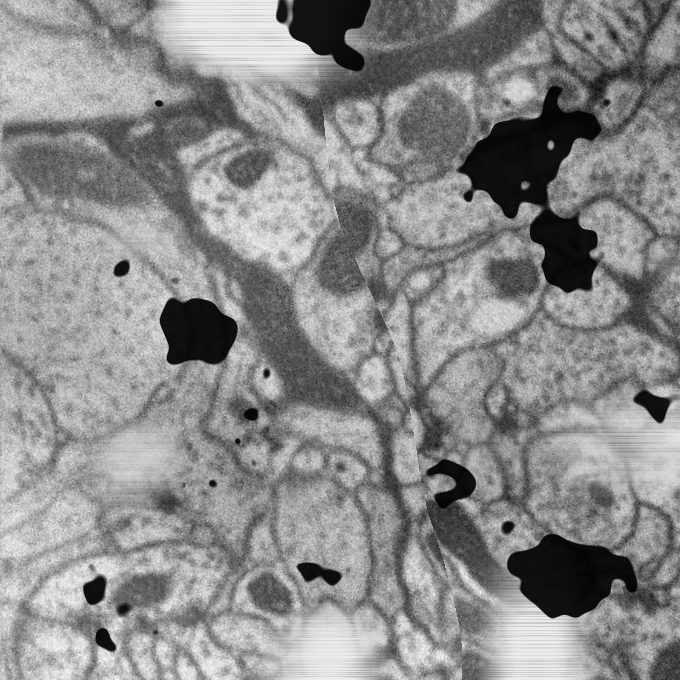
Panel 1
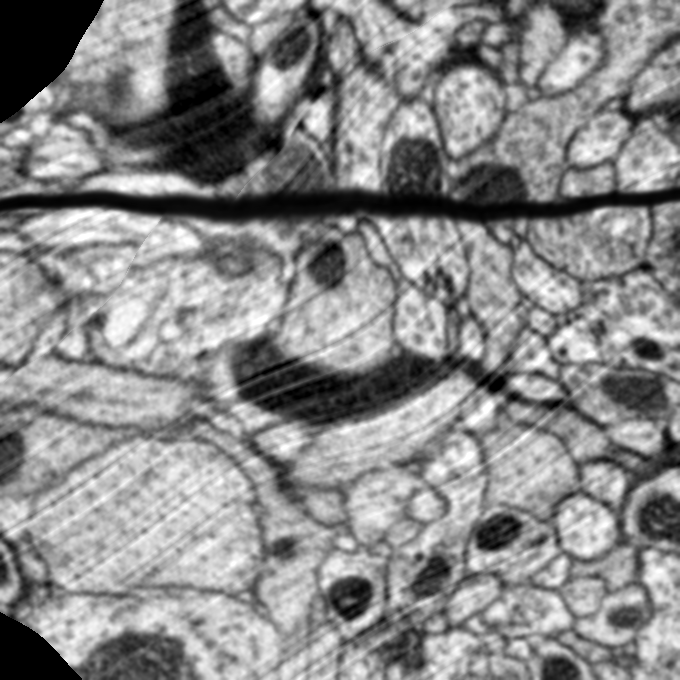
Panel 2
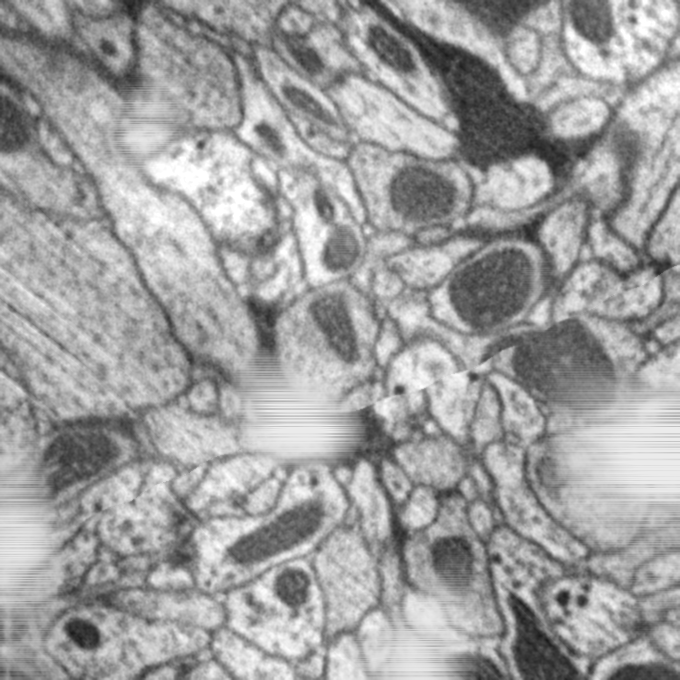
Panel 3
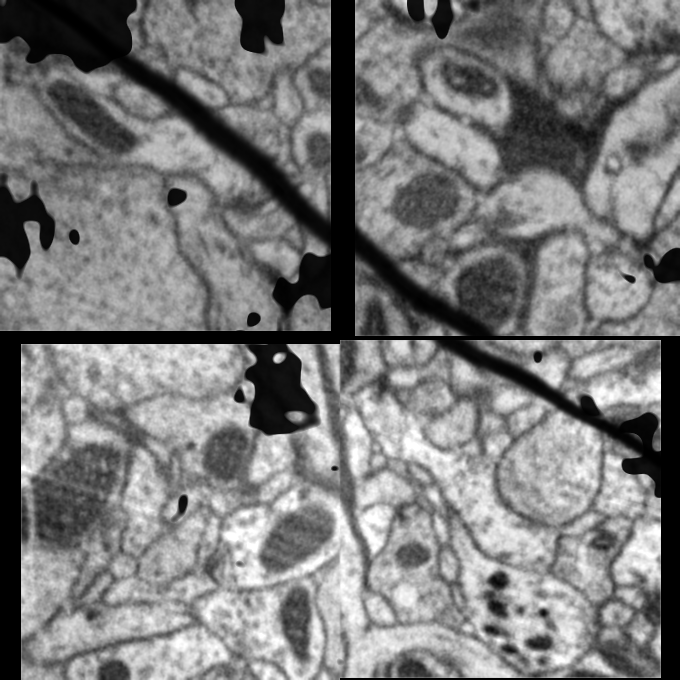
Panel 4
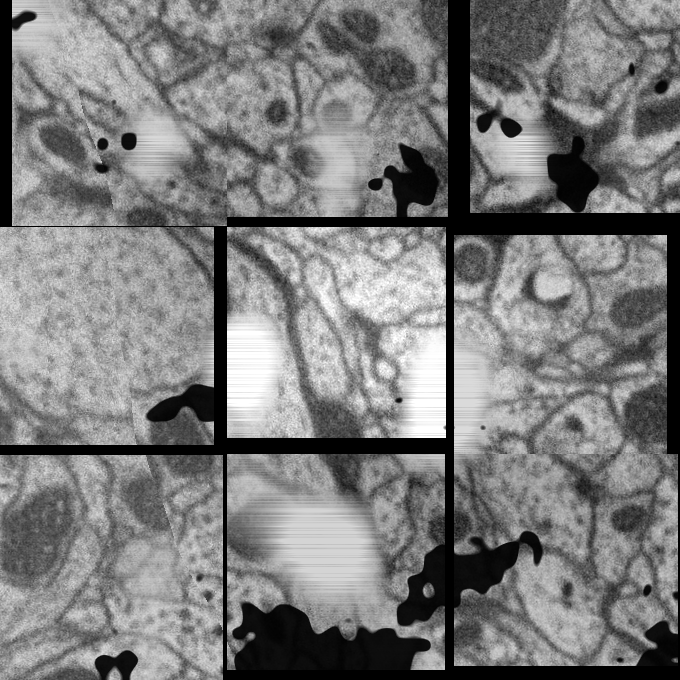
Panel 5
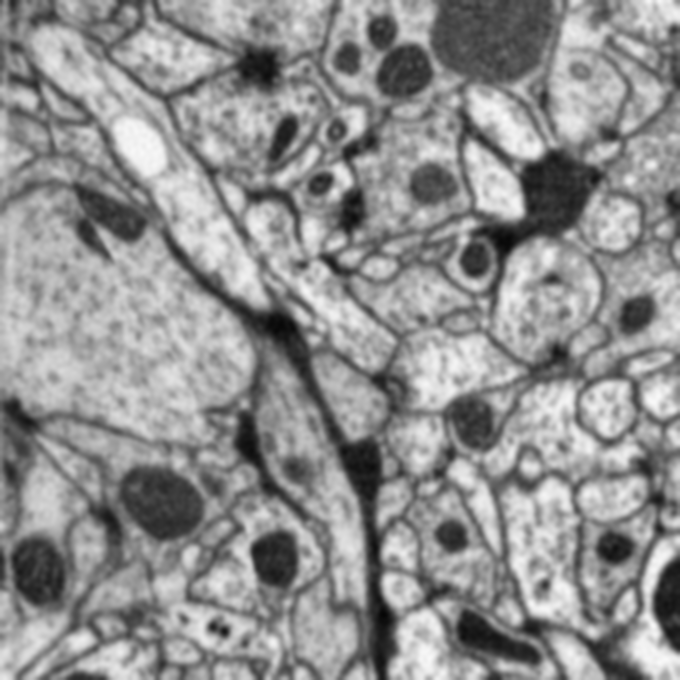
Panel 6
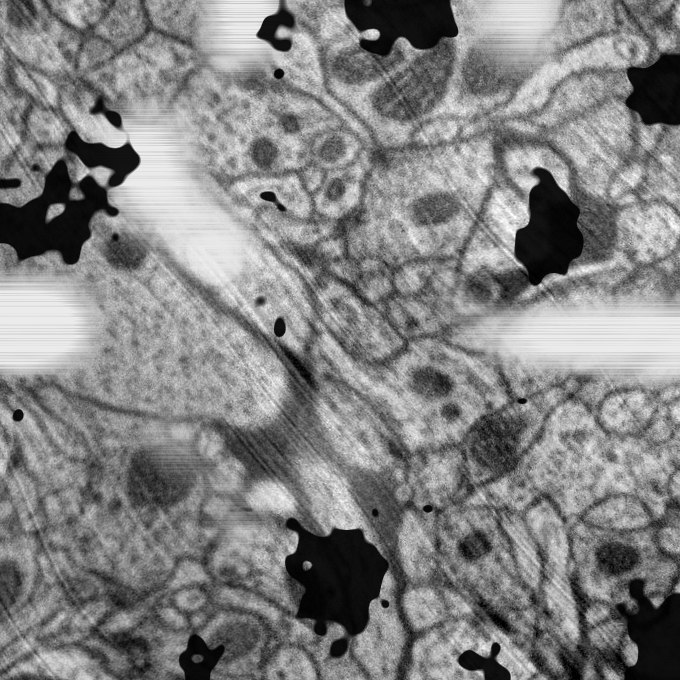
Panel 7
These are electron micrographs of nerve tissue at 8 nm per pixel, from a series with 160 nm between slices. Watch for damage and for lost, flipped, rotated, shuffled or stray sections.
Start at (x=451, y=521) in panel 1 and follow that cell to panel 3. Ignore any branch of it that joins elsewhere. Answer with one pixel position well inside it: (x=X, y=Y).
(x=550, y=676)

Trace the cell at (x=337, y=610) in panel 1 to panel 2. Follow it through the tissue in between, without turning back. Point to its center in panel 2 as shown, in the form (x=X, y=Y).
(x=585, y=528)

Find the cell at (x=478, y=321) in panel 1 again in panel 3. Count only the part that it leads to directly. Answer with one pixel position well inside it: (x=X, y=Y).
(x=499, y=289)

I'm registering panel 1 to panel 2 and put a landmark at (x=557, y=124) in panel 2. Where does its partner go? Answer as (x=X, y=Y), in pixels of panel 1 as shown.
(x=643, y=357)

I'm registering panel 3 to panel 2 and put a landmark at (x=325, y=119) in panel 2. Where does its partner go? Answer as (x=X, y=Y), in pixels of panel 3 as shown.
(x=496, y=179)

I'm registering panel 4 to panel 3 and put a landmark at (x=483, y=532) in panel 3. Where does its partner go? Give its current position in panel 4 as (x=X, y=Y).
(x=437, y=543)

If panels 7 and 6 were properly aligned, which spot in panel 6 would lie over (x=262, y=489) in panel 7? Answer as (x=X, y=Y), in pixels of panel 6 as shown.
(x=263, y=488)

